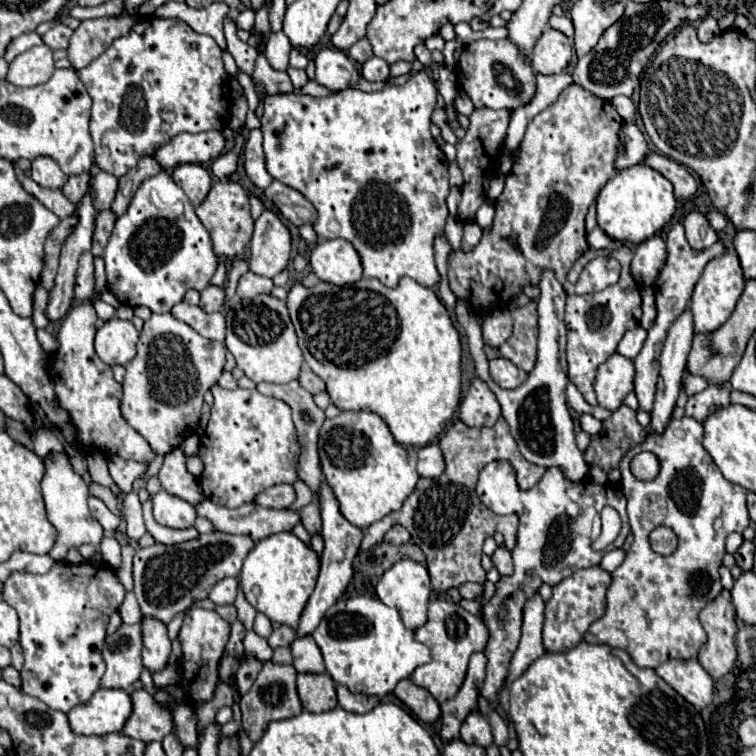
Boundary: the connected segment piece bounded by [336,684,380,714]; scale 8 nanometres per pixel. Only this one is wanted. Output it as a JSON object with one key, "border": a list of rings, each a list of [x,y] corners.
{"border":[[[336,684],[336,696],[338,696],[340,708],[348,712],[356,712],[356,714],[364,714],[380,702],[380,698],[368,698],[366,694],[354,694],[344,684]]]}

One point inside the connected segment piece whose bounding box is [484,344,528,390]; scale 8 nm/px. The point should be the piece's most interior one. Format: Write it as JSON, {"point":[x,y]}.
{"point":[503,372]}

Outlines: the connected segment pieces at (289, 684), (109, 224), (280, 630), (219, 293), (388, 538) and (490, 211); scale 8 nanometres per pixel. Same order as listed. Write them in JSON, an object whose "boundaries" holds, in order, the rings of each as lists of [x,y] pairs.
{"boundaries":[[[[266,662],[264,668],[260,670],[258,678],[254,680],[252,688],[242,696],[240,700],[240,710],[242,710],[242,728],[248,732],[248,736],[258,742],[262,734],[268,728],[268,722],[272,720],[284,720],[292,718],[302,712],[300,698],[296,694],[296,670],[294,666],[280,666],[274,662]]],[[[104,210],[98,214],[96,226],[94,226],[94,236],[92,236],[92,248],[90,248],[92,256],[102,256],[102,252],[108,244],[108,238],[112,234],[114,222],[116,222],[116,214],[112,214],[112,210]]],[[[282,624],[274,629],[267,639],[269,645],[275,649],[277,647],[289,646],[295,639],[296,632],[288,625]]],[[[206,286],[202,290],[202,298],[200,298],[200,308],[204,312],[218,312],[224,304],[224,288],[218,286]]],[[[392,526],[386,534],[384,534],[384,542],[390,542],[390,544],[404,544],[404,542],[408,542],[410,540],[410,534],[408,534],[408,530],[406,528],[402,528],[402,526]]],[[[484,202],[484,206],[480,206],[480,210],[476,214],[476,224],[482,230],[490,230],[492,228],[492,218],[494,218],[494,206],[492,206],[492,202]]]]}

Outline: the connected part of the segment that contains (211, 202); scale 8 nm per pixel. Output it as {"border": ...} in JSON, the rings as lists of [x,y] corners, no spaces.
{"border":[[[214,182],[208,198],[196,208],[200,222],[212,236],[212,244],[216,246],[216,256],[220,260],[250,260],[250,238],[252,238],[252,216],[248,194],[238,182]]]}

